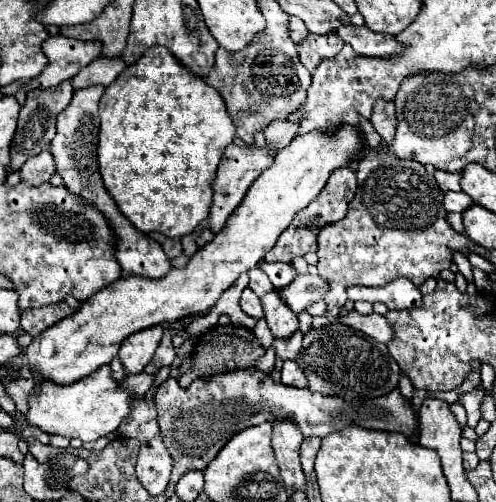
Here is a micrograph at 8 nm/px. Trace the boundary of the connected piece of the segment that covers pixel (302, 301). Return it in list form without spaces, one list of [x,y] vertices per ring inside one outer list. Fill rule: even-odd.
[[[297,276],[295,282],[291,282],[291,286],[285,286],[283,290],[279,290],[281,298],[287,302],[287,306],[293,312],[301,312],[305,310],[311,302],[323,300],[323,294],[327,292],[327,282],[319,276]]]

